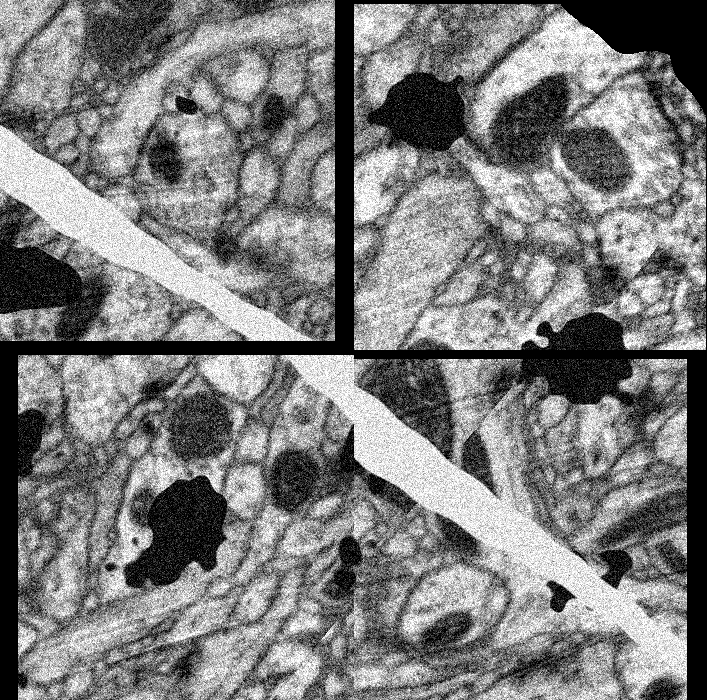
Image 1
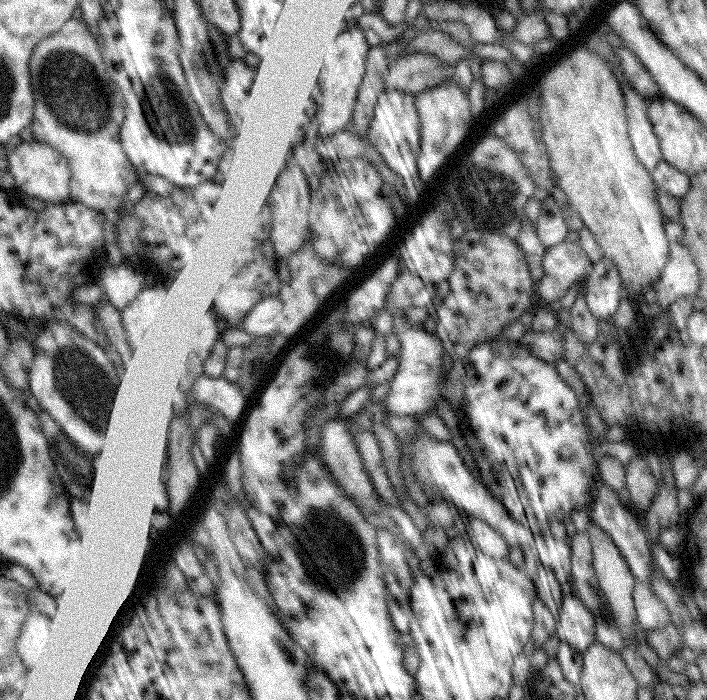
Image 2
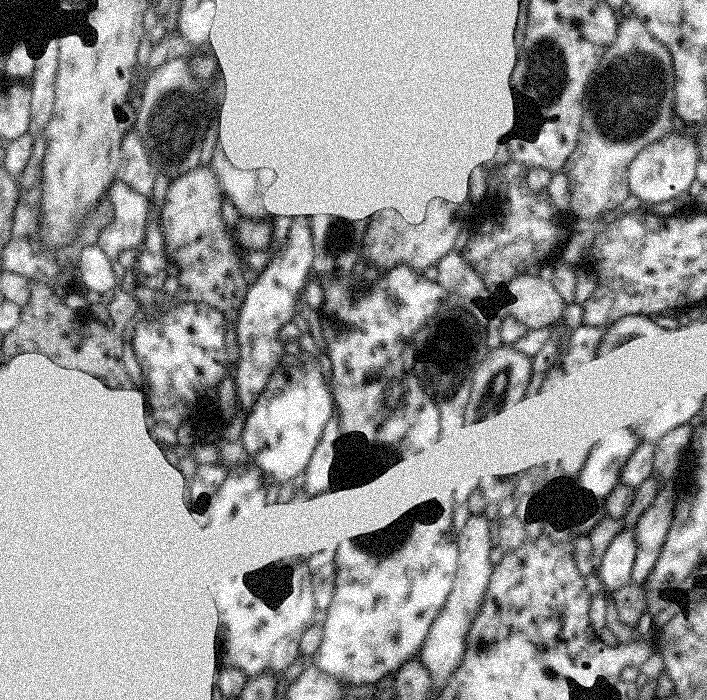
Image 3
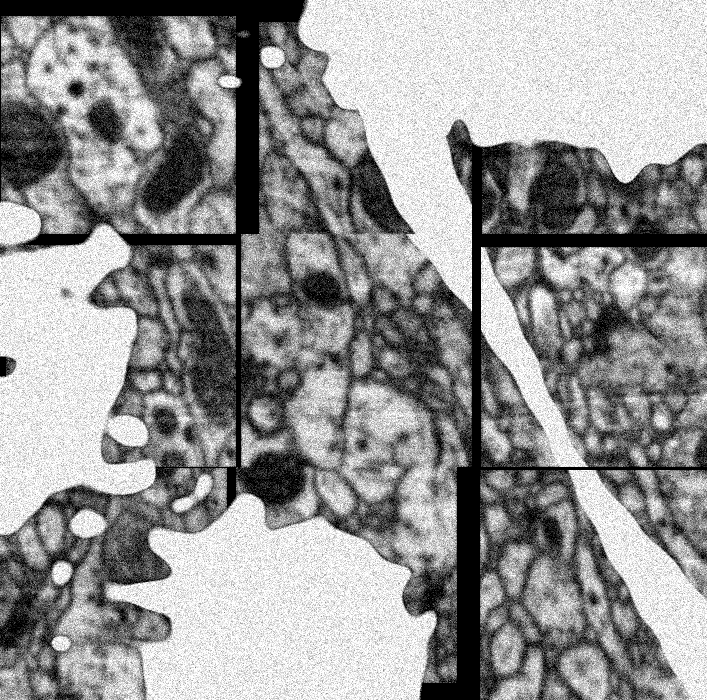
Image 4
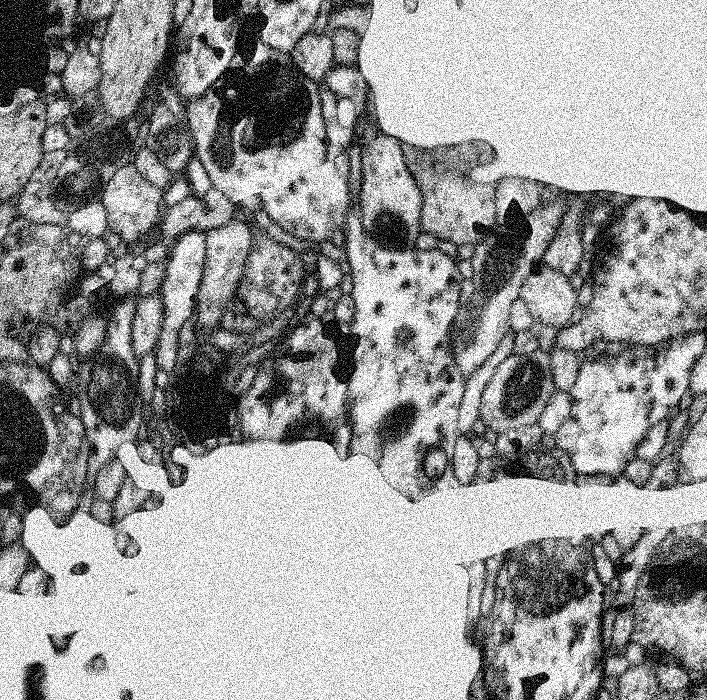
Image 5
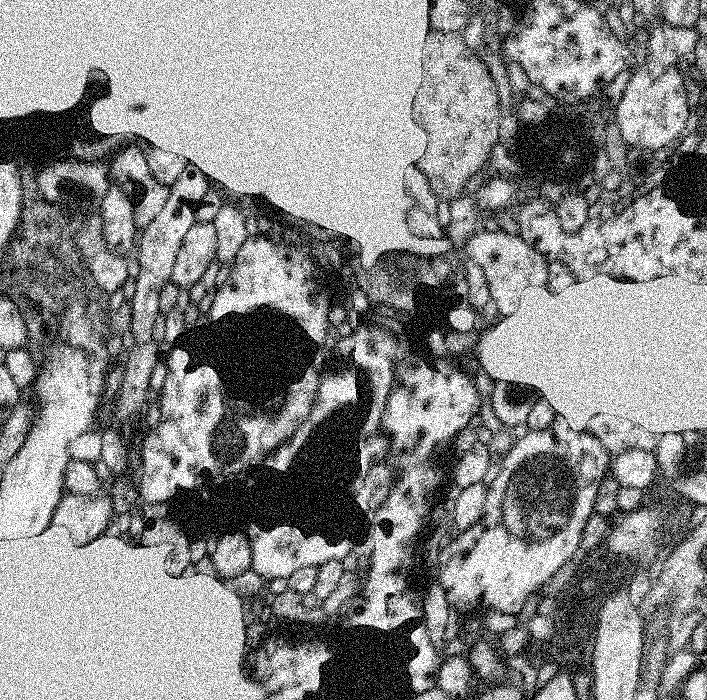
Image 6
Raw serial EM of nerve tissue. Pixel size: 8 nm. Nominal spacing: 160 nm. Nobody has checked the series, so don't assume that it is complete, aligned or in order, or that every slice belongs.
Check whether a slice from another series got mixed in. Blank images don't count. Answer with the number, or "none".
1

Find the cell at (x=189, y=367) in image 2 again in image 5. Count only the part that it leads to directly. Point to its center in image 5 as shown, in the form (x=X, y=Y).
(x=548, y=294)

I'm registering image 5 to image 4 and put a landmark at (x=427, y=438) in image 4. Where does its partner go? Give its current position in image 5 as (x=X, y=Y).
(x=272, y=406)

